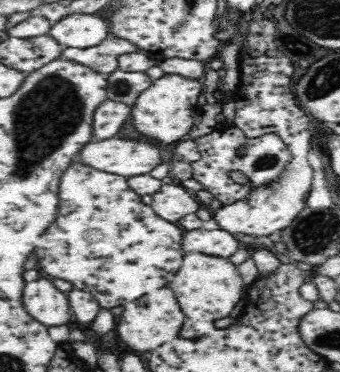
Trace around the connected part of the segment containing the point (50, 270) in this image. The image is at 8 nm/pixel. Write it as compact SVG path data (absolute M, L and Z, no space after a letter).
M73 161L61 176L58 184L59 205L55 221L52 221L47 232L43 233L41 238L36 241L36 248L34 250L35 255L39 260L39 265L41 265L43 274L47 273L49 277L70 281L74 285L74 289L88 292L91 296L95 297L95 300L99 302L99 305L105 309L111 309L112 307L117 307L117 305L131 303L138 300L139 295L143 296L151 294L151 291L162 289L162 287L168 285L171 279L173 279L173 275L175 275L175 273L181 268L184 257L184 252L182 251L182 240L185 231L179 225L174 222L165 221L165 219L159 217L155 213L152 206L143 204L143 202L141 202L141 196L135 193L133 188L129 188L126 177L94 170L89 166L85 166L85 164L81 164L79 161Z

